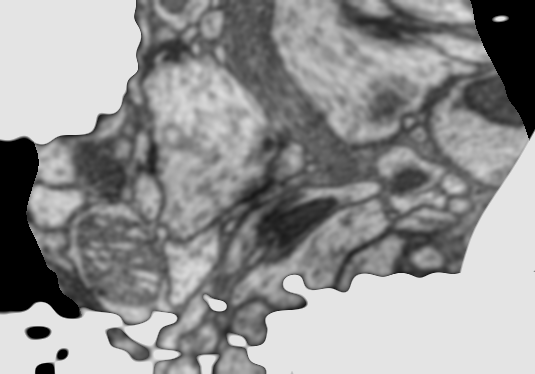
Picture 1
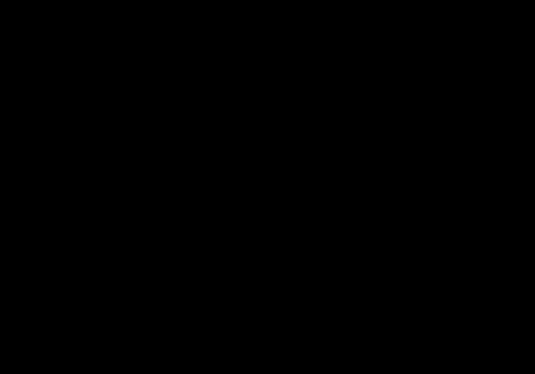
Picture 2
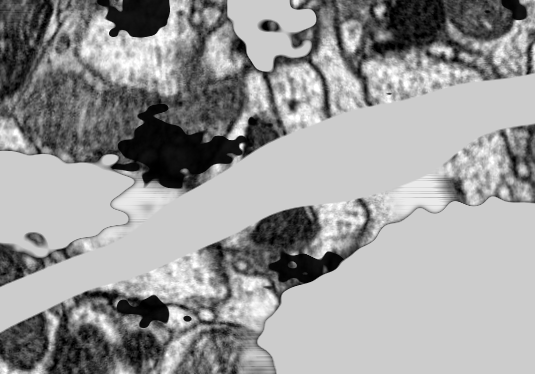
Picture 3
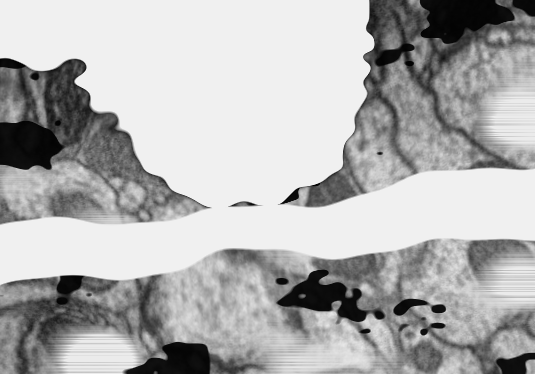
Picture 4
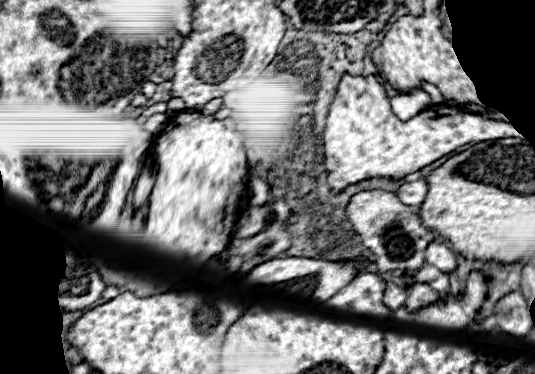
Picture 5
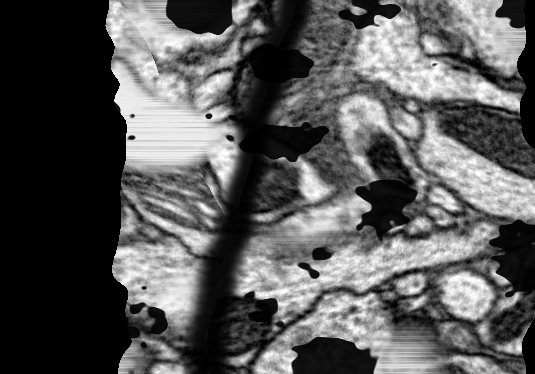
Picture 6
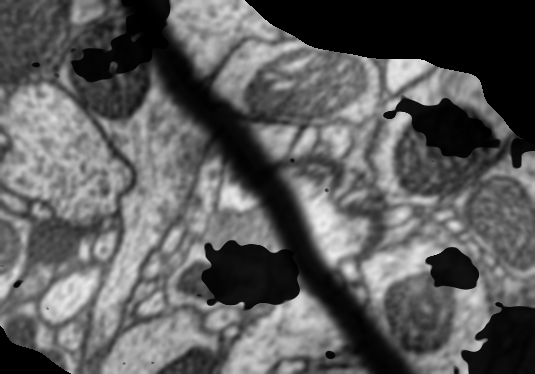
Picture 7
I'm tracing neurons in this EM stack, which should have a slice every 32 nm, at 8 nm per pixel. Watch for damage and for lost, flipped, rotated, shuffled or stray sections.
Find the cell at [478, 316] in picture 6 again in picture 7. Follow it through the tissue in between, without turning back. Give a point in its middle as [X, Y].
[63, 298]

